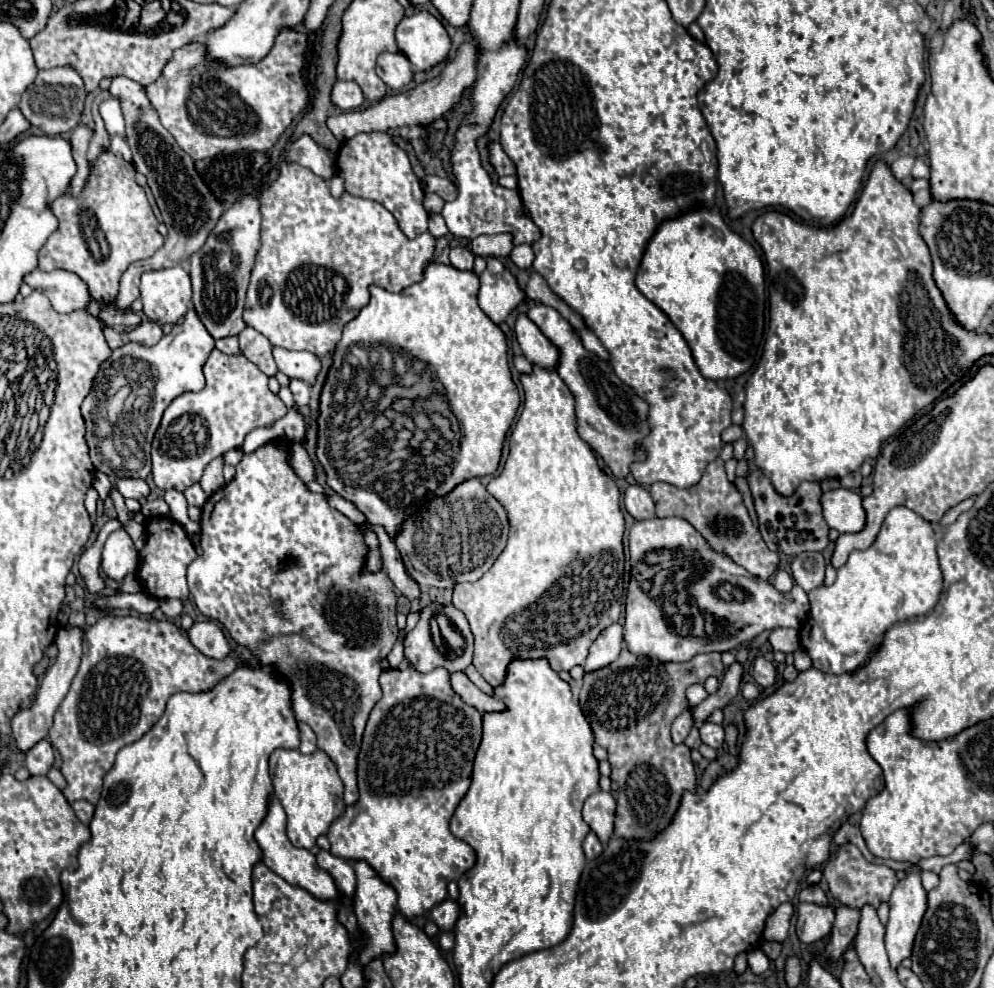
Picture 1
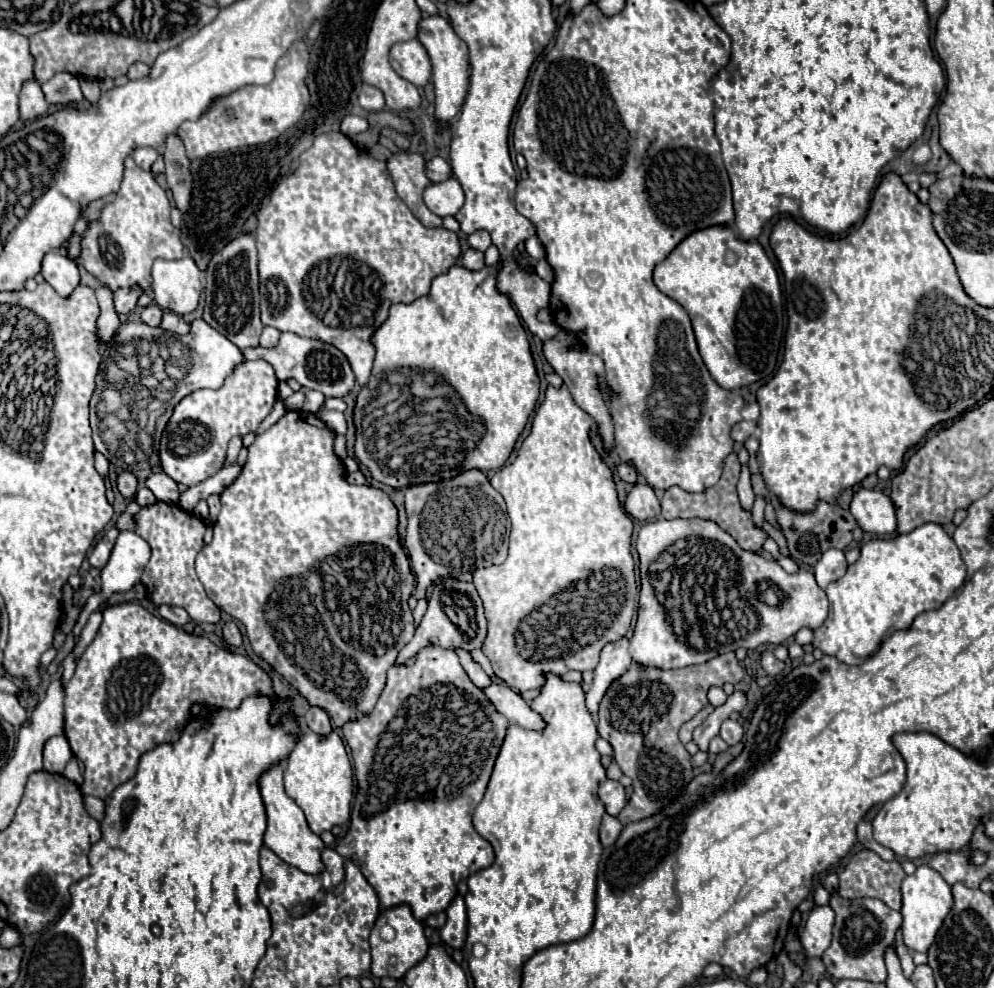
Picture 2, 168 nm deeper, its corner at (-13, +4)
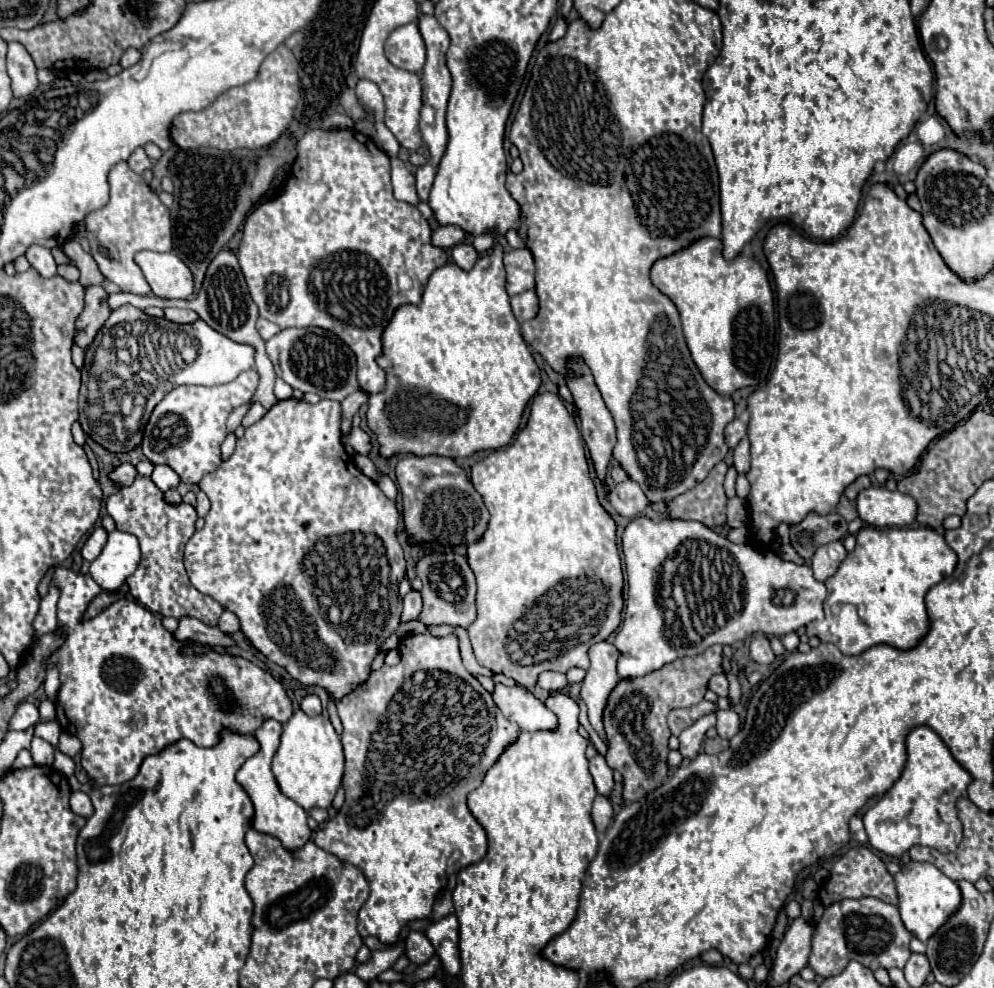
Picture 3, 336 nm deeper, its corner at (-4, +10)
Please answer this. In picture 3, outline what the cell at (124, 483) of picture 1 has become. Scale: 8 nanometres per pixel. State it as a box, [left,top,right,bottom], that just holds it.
[151,465,181,491]

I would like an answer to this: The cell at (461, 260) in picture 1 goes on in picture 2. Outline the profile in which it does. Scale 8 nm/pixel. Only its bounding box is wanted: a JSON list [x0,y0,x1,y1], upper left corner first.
[462,249,484,271]

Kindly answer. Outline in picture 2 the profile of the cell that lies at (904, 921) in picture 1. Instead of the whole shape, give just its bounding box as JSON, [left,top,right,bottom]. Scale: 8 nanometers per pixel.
[902,865,952,953]

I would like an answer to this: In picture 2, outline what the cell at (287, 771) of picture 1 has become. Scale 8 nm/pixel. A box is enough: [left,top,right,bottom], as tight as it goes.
[284,731,354,835]

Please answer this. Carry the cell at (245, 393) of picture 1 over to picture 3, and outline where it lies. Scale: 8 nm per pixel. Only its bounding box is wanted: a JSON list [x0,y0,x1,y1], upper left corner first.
[141,371,259,485]

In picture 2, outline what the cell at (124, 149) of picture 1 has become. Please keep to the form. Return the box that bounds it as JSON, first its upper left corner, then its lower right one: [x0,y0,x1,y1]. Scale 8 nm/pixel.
[132,147,158,171]

